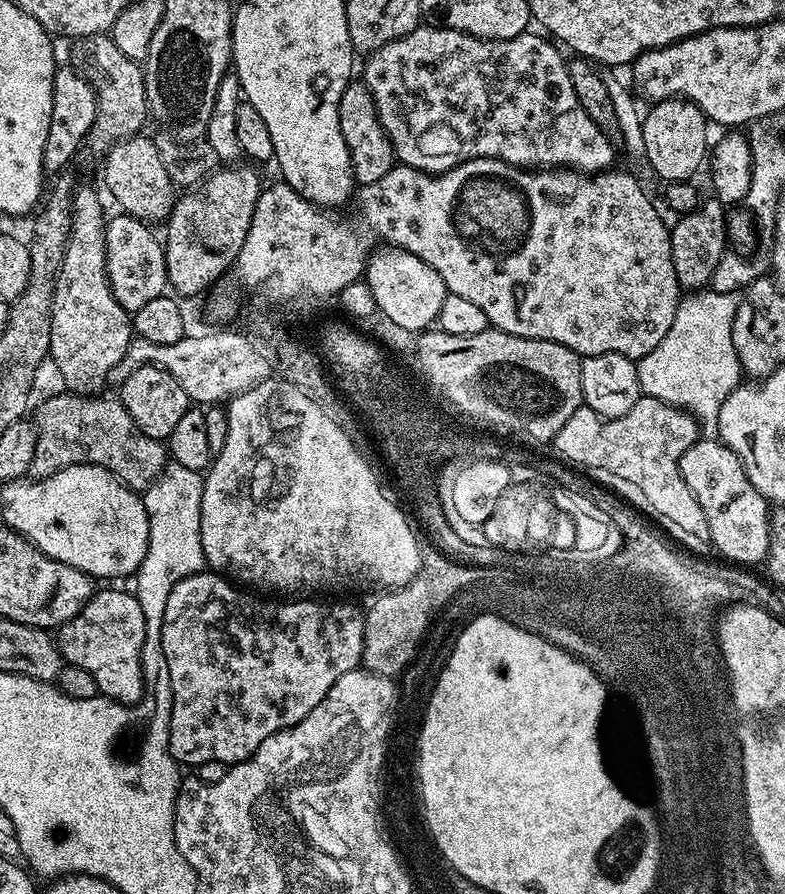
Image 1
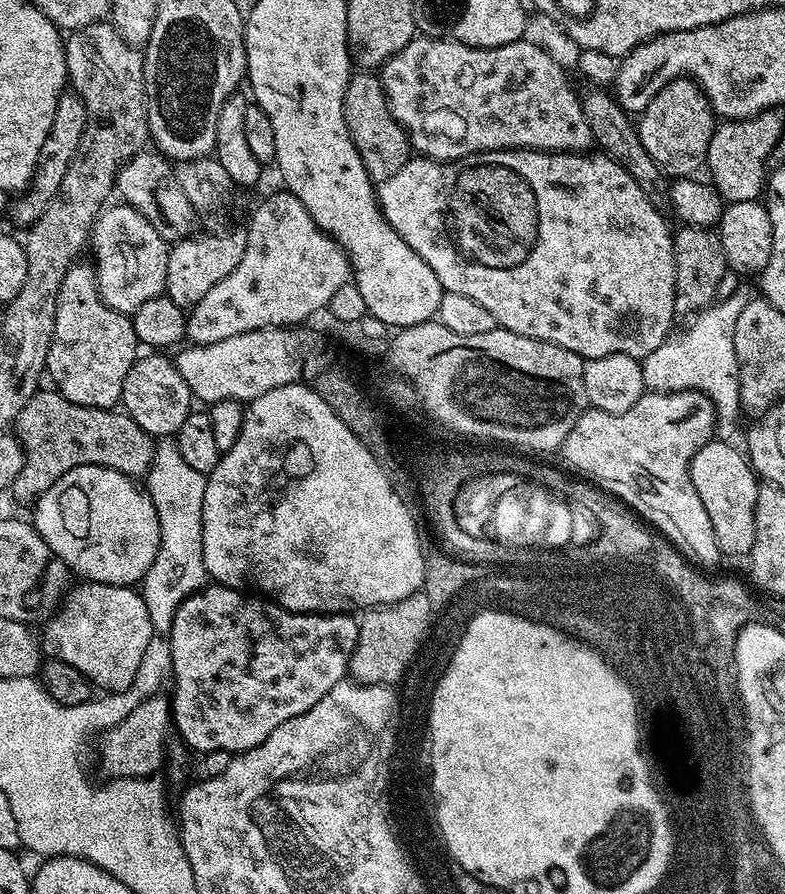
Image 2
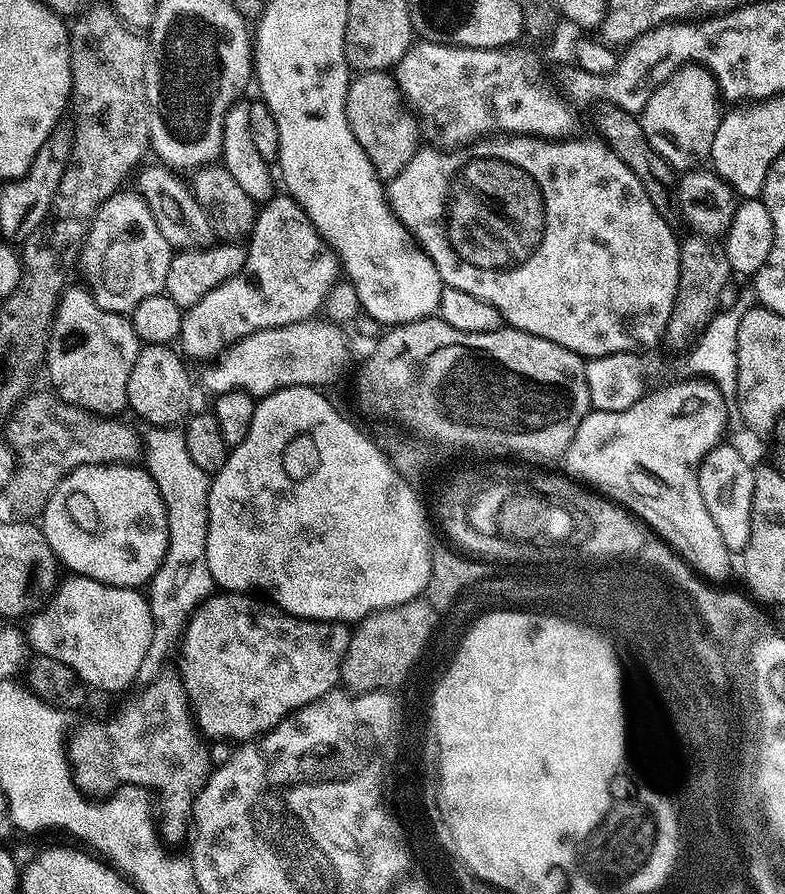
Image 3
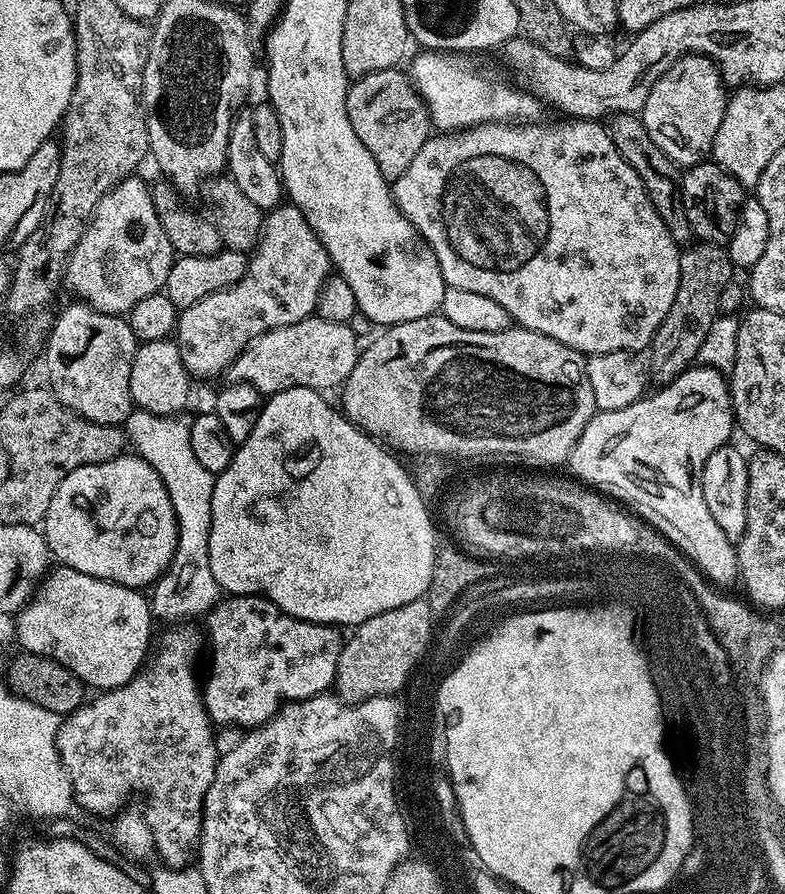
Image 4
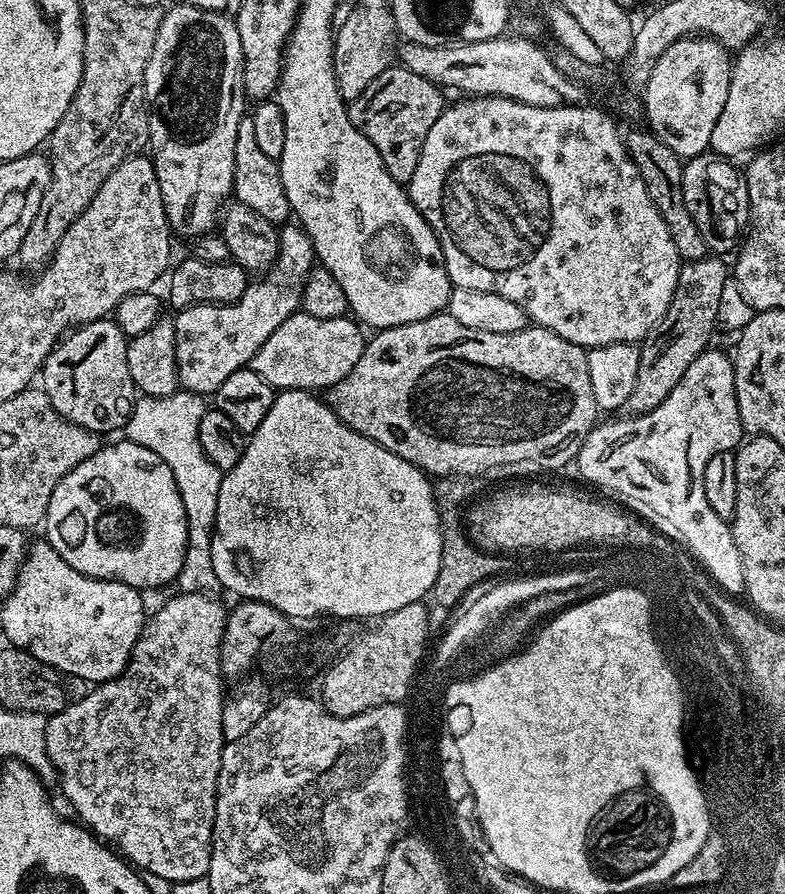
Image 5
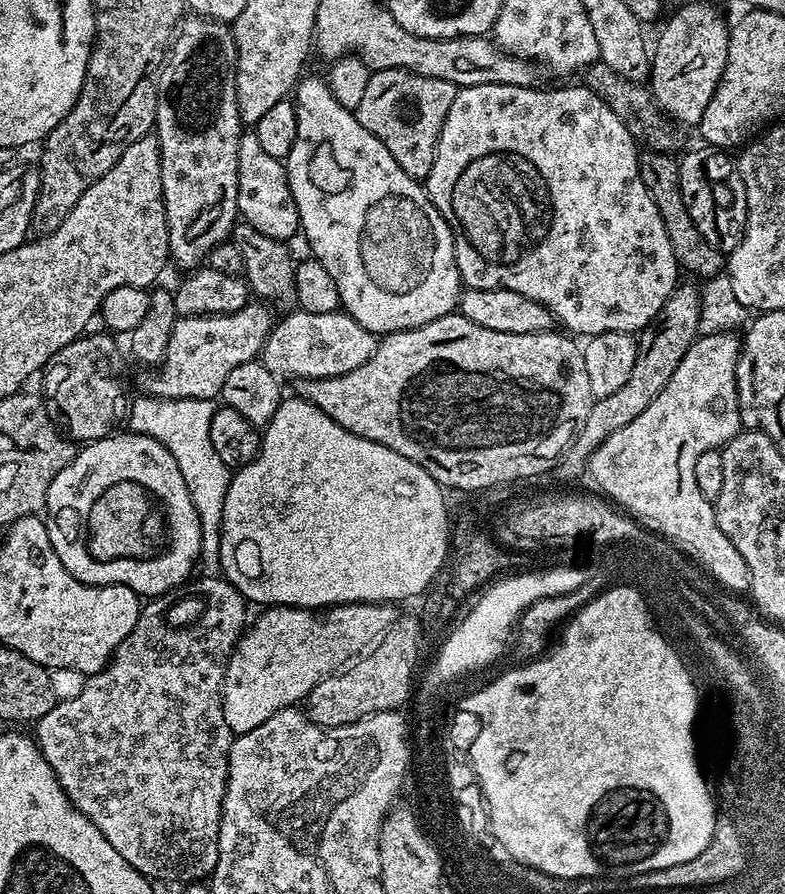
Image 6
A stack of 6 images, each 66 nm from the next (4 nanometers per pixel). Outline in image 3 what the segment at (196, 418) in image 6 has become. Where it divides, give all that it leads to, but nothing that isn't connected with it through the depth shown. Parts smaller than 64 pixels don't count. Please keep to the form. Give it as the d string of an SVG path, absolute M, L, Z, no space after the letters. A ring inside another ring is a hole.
M149 427L142 436L142 460L146 470L154 478L158 494L165 506L166 522L168 523L168 545L166 554L154 573L146 588L148 605L152 611L152 623L156 625L150 650L146 650L146 658L142 658L142 673L156 672L168 660L168 655L173 655L174 649L179 645L184 632L184 625L197 604L213 595L214 585L210 566L206 562L206 534L208 533L208 495L212 485L210 474L202 470L190 459L190 452L186 450L186 438L179 427L167 428Z

